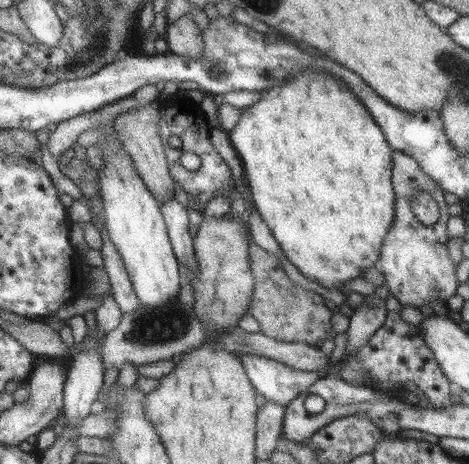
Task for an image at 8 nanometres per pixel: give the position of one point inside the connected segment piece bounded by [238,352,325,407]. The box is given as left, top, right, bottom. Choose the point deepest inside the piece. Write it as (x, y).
(277, 382)

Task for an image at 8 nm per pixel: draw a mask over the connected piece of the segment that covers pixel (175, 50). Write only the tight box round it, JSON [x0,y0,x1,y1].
[164,17,205,59]

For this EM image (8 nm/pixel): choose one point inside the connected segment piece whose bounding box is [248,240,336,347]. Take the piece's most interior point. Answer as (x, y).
(285, 311)

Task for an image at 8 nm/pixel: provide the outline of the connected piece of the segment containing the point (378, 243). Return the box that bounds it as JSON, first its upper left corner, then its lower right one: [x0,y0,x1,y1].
[228,70,395,290]

